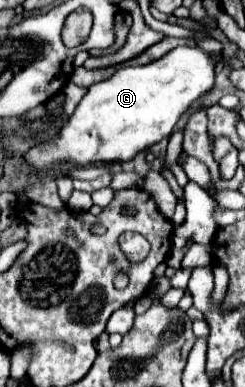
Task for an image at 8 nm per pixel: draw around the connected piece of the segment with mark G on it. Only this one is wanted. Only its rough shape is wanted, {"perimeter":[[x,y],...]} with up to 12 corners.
{"perimeter":[[201,47],[121,67],[89,87],[59,135],[57,163],[131,161],[169,139],[215,85]]}

